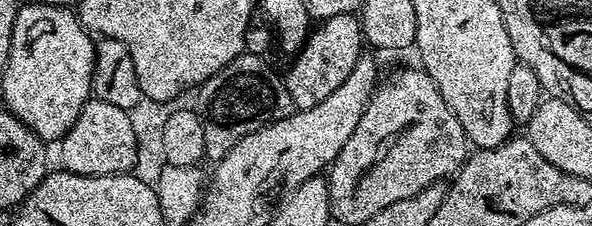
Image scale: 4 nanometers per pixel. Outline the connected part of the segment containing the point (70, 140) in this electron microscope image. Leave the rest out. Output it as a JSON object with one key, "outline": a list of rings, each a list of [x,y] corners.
{"outline":[[[90,99],[79,111],[79,119],[67,131],[59,142],[61,148],[60,168],[66,173],[78,173],[84,177],[116,177],[130,172],[129,169],[137,161],[137,129],[133,126],[130,110],[120,109],[112,103],[103,103],[96,99]]]}

